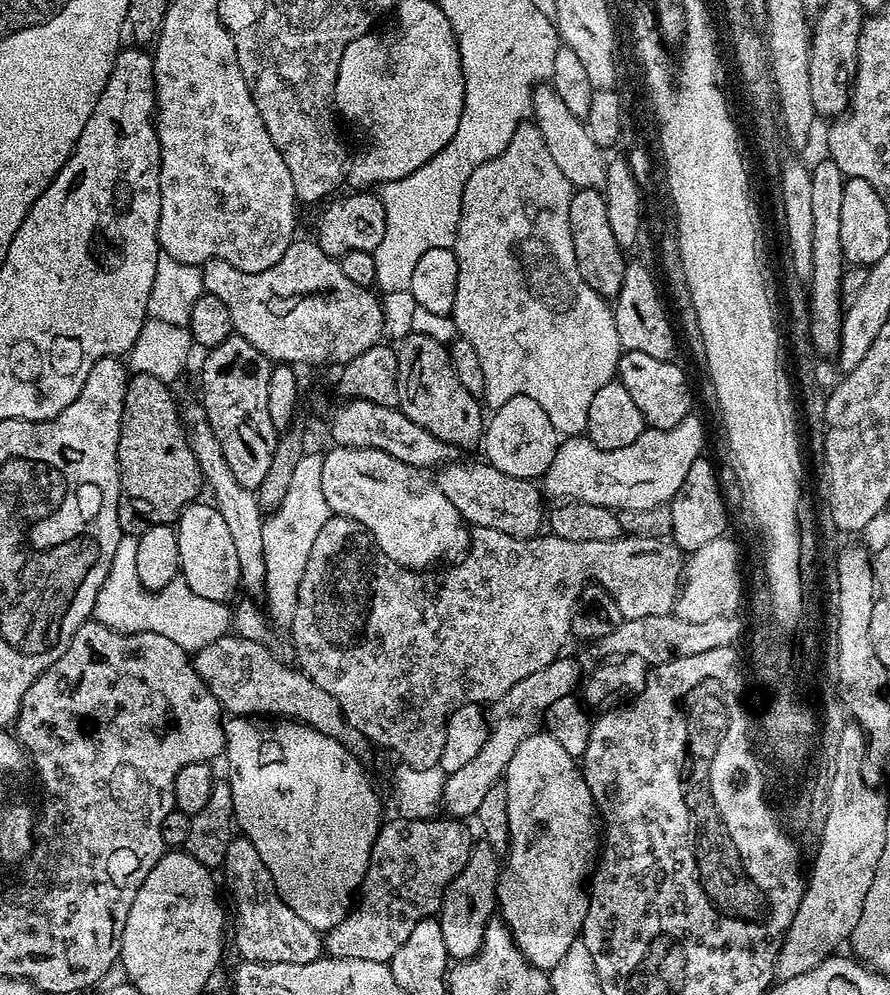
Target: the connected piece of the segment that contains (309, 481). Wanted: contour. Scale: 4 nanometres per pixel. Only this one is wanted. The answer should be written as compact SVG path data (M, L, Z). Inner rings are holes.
M307 451L300 463L296 465L286 498L282 498L282 506L278 506L264 521L262 530L262 550L266 558L266 582L264 592L268 596L268 608L276 620L291 621L292 611L296 609L298 586L302 582L302 574L306 570L306 562L310 558L310 546L314 546L314 538L318 538L318 530L326 526L329 510L326 506L326 494L322 494L322 462L321 451Z

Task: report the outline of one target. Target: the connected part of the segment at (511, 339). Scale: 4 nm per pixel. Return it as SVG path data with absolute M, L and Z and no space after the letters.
M521 122L516 127L514 138L506 146L502 154L482 162L474 174L466 182L462 190L462 206L460 207L460 221L456 227L456 242L454 251L456 261L458 262L458 290L454 294L454 306L452 307L451 319L456 320L456 328L459 335L466 342L474 346L474 351L478 354L478 359L482 361L482 378L485 379L483 403L489 409L495 410L501 408L510 398L515 396L525 396L534 398L542 410L550 418L554 430L561 437L578 436L587 433L588 415L590 414L590 401L602 386L606 386L617 375L622 349L620 339L618 338L618 326L614 308L605 297L602 297L594 291L582 278L582 270L578 270L578 258L574 258L574 238L570 234L570 198L574 189L572 184L558 170L554 158L550 158L550 150L546 150L546 142L542 134L536 129L535 123Z

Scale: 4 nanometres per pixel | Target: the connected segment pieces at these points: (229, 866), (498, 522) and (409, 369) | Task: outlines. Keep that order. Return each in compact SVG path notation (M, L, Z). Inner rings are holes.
M240 834L228 841L226 846L226 856L222 865L222 873L224 872L224 884L228 887L228 896L232 899L232 914L230 910L230 932L236 935L236 948L240 951L239 959L247 962L262 962L263 964L273 964L274 962L290 962L291 964L305 964L306 962L314 962L320 959L322 955L322 936L315 928L310 926L310 922L305 922L304 919L298 918L298 914L294 914L294 910L290 910L290 906L280 897L280 891L276 888L274 878L270 874L270 870L266 870L266 862L262 862L262 854L258 854L258 850L254 850L254 842L250 842L248 837Z
M449 462L439 469L438 487L446 494L446 498L450 498L450 502L454 502L458 514L469 525L502 530L502 534L525 538L537 535L545 527L545 501L541 489L533 481L502 474L502 470L487 462L456 463Z
M413 330L399 341L396 357L398 358L398 407L406 414L406 418L410 418L410 422L418 422L422 430L430 430L434 438L442 438L442 442L452 445L453 449L472 448L475 444L477 447L484 435L486 412L481 401L472 396L470 390L462 386L462 382L458 382L458 374L454 374L454 366L450 362L447 347L443 343L440 345L434 337Z

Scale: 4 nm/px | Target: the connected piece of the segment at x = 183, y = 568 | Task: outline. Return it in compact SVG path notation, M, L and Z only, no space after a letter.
M204 503L189 504L175 525L180 559L179 575L194 594L219 600L234 595L240 588L238 553L230 538L230 526L220 520L220 511L211 503Z

